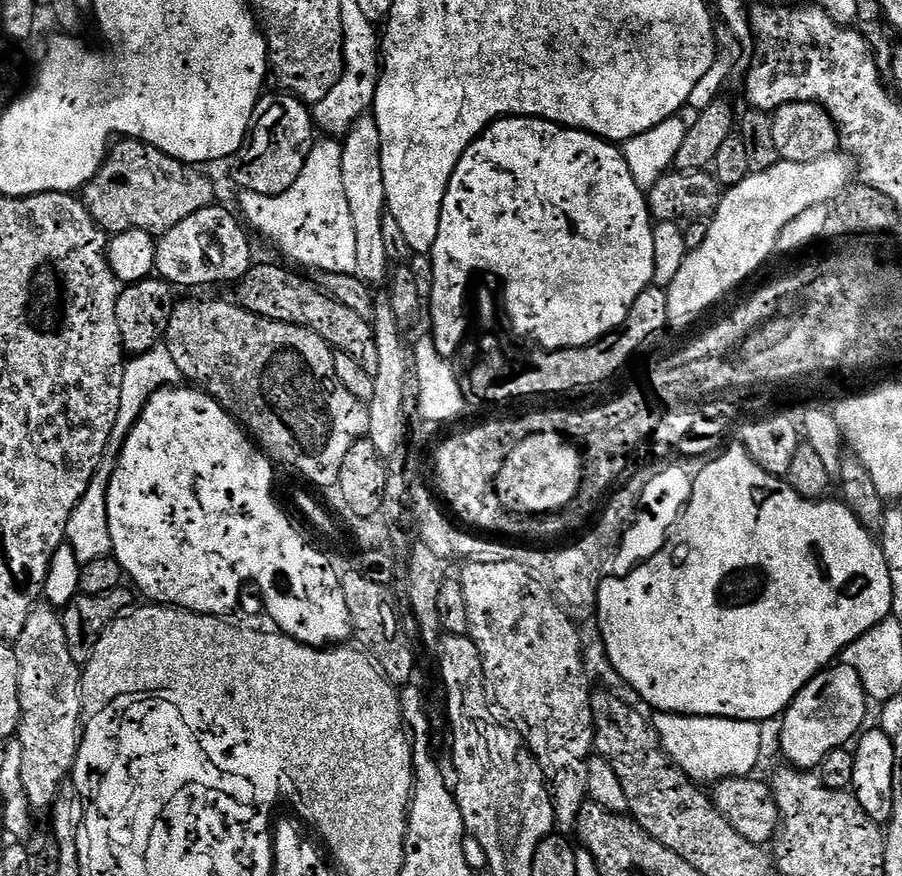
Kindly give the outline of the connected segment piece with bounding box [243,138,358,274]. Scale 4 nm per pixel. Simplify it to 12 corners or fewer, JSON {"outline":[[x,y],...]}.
{"outline":[[317,139],[298,182],[243,215],[316,272],[353,274],[343,143]]}

